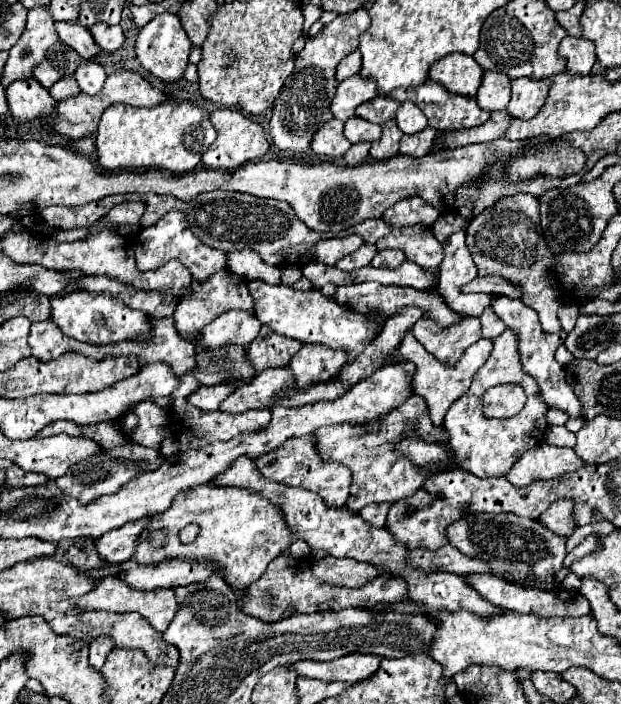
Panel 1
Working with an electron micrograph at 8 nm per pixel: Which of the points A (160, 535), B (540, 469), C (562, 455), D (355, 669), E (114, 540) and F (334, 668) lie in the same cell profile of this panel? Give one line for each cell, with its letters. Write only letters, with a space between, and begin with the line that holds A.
A
B C
D F
E

